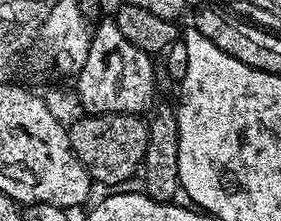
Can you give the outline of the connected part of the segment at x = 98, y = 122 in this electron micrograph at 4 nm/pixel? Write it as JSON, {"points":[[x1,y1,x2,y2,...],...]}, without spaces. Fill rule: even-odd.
{"points":[[83,114,80,115,80,117,80,120,75,120,72,124,69,124,71,151,75,153,75,157,90,171,96,185,126,185,123,183,125,183,135,171,135,175,140,171,143,159,147,153,147,143,149,142,148,121,139,114,133,116,129,114,113,114,112,116,89,116]]}

